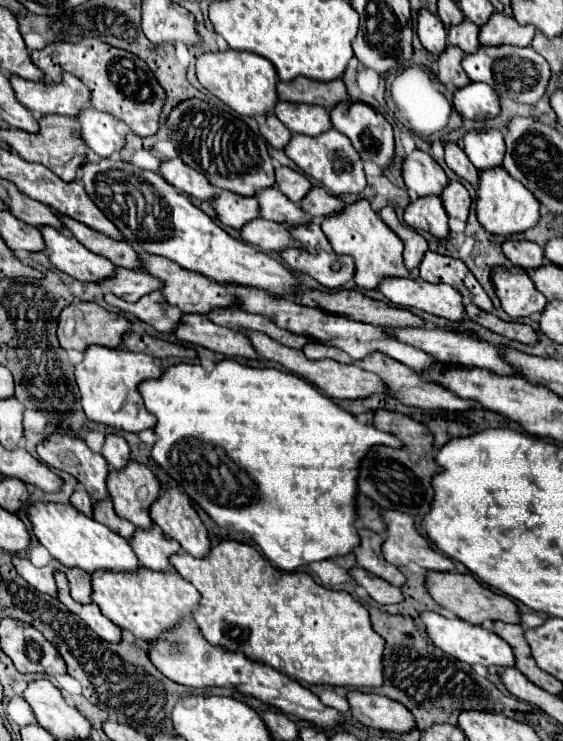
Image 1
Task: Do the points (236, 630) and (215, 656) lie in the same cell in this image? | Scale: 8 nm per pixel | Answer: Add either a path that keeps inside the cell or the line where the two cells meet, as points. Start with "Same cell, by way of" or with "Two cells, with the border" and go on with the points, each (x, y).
Two cells, with the border (194, 620), (197, 622), (205, 639), (211, 642), (211, 645), (218, 645), (229, 651), (242, 653), (245, 657), (261, 663)

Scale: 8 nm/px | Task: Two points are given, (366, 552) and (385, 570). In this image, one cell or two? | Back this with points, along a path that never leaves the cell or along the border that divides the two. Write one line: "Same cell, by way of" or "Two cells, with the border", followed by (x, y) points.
Same cell, by way of (372, 565)

